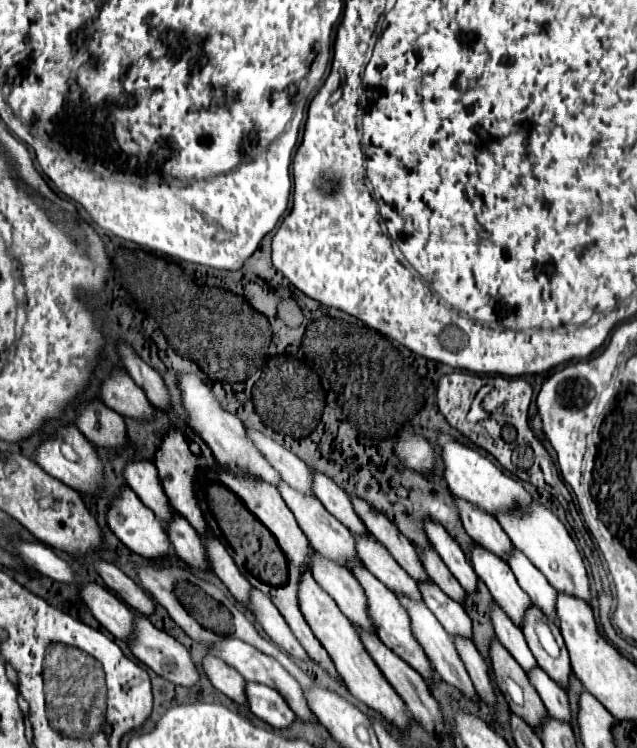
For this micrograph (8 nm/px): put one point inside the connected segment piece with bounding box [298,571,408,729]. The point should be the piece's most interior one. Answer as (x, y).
(332, 629)

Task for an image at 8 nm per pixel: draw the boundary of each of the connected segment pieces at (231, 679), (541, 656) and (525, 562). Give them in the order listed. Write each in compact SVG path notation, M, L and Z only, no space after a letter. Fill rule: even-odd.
M206 655L202 659L202 671L206 673L206 677L210 679L210 683L222 691L226 697L230 697L232 701L244 705L244 679L240 673L232 671L232 667L228 667L226 663L220 663L220 659Z
M530 605L528 609L526 609L526 613L524 613L524 619L522 619L522 633L524 633L524 637L526 637L526 643L528 643L528 647L530 647L530 651L532 651L532 655L536 657L536 661L538 661L538 665L540 667L544 667L544 671L548 671L548 675L552 675L552 679L556 679L556 683L560 683L560 687L566 687L568 685L568 675L570 675L570 659L568 659L568 651L566 651L566 647L564 647L564 643L562 643L562 637L560 637L560 631L558 631L558 627L552 623L552 621L548 621L550 623L550 627L552 627L552 633L556 635L556 641L558 641L558 645L560 645L560 657L550 657L544 649L542 649L542 645L540 645L540 641L538 641L538 637L536 637L536 631L534 631L534 617L540 617L542 615L542 611L536 607L536 605Z
M512 547L506 555L506 563L510 565L512 573L516 575L518 585L522 587L524 593L528 593L528 597L550 617L556 619L556 615L552 615L554 611L554 599L556 599L556 591L554 587L548 583L548 579L530 563L530 559L518 549Z

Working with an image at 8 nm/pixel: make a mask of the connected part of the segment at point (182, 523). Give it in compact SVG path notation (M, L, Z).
M172 513L172 519L166 525L166 533L176 555L180 555L192 567L210 569L208 561L204 559L204 545L200 535L180 513Z

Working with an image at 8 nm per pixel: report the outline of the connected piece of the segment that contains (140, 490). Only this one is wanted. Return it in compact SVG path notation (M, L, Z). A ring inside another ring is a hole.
M148 459L128 461L124 467L124 479L128 487L140 497L140 501L146 507L150 507L156 517L160 517L160 521L168 519L168 511L172 511L172 507L164 495L158 471L152 465L152 461Z

